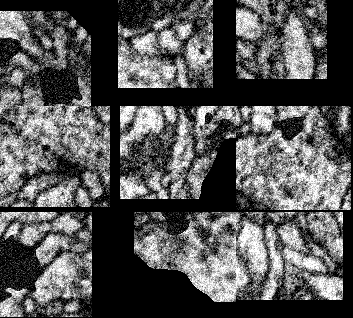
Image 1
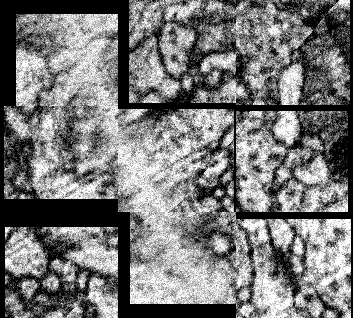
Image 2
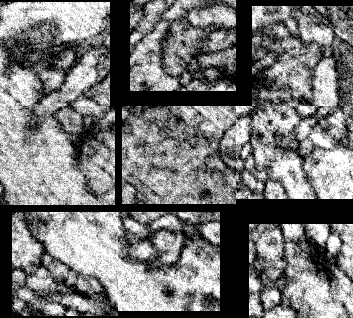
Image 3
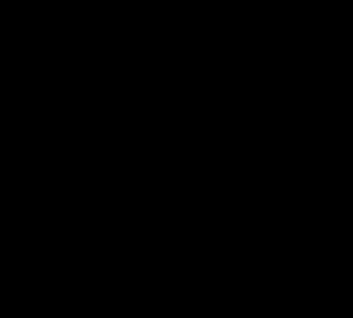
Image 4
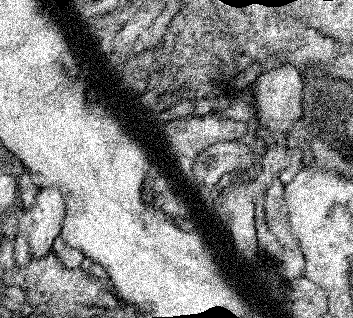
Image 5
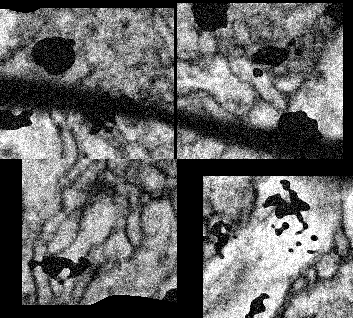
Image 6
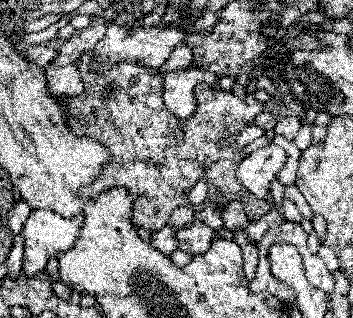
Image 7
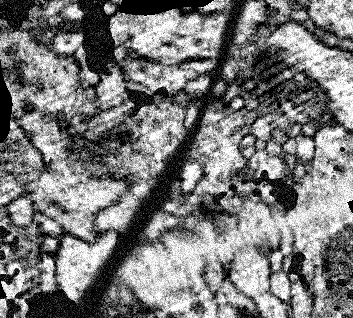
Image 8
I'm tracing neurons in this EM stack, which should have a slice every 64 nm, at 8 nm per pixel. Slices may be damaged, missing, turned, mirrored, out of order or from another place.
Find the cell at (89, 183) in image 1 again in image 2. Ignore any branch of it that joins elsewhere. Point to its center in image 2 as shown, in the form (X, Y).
(232, 61)

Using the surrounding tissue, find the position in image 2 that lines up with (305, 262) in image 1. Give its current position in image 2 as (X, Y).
(101, 237)

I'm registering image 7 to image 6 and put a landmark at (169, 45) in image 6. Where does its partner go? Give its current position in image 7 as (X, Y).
(169, 5)

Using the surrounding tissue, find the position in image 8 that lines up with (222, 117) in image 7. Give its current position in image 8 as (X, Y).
(217, 129)

